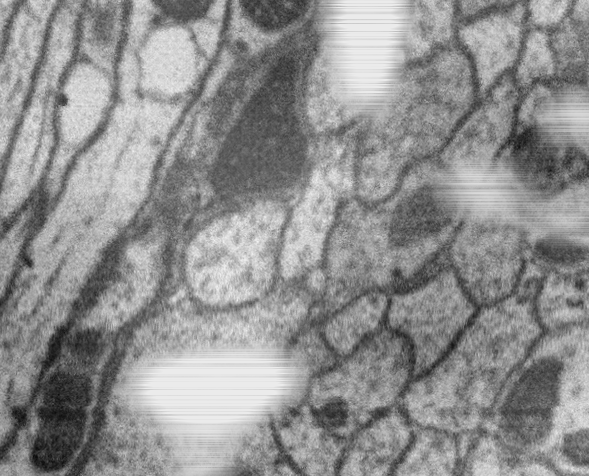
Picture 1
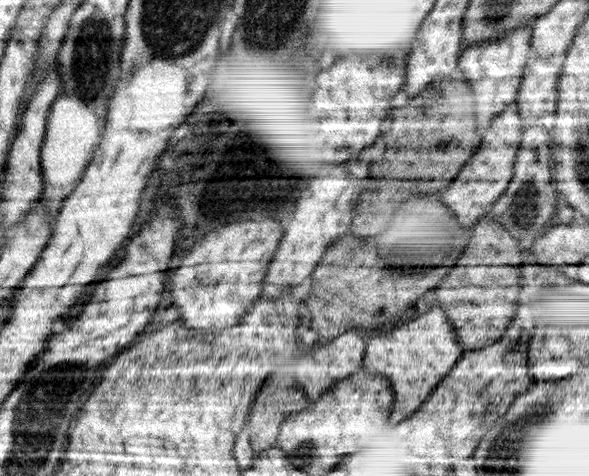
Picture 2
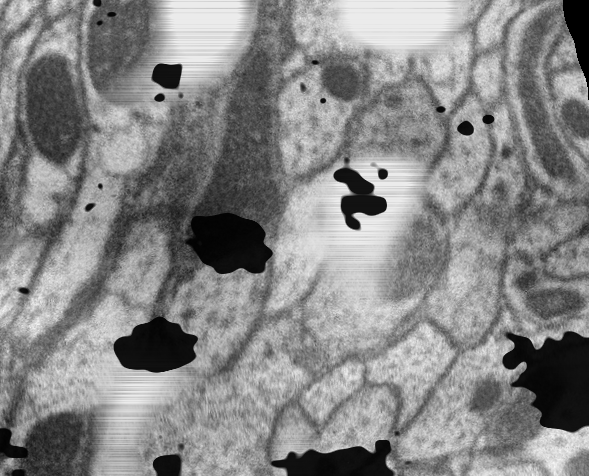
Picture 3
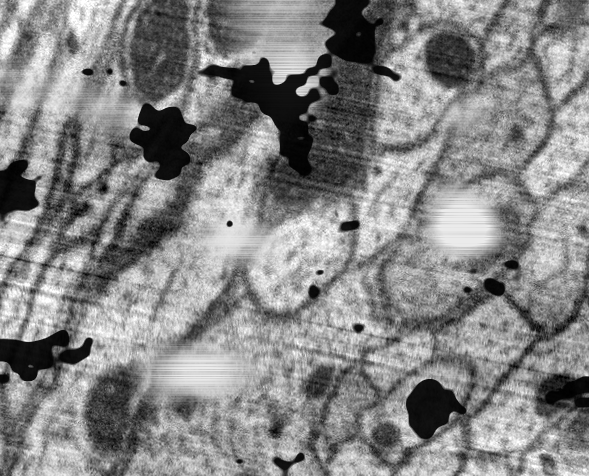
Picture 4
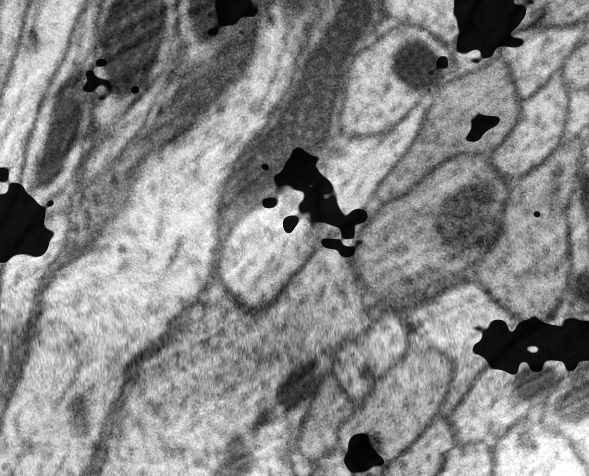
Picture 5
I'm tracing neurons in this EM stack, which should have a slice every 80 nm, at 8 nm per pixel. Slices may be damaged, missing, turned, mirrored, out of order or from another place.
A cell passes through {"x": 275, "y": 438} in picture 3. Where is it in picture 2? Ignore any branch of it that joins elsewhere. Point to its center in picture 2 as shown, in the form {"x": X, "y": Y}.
{"x": 279, "y": 397}

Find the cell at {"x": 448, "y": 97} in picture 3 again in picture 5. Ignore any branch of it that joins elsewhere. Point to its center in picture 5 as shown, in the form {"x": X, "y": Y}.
{"x": 534, "y": 56}

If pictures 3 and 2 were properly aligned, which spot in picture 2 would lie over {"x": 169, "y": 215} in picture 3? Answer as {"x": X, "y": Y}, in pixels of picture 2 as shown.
{"x": 188, "y": 172}

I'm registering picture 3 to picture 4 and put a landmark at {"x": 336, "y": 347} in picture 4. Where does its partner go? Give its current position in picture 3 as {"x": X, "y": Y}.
{"x": 275, "y": 387}

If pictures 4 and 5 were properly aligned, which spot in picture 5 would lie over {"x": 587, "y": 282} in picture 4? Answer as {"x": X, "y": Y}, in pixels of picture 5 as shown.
{"x": 563, "y": 281}

